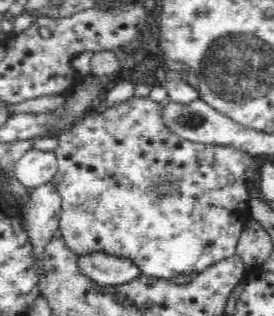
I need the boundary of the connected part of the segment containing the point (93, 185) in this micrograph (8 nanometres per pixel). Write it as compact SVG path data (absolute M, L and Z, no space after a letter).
M136 97L108 107L102 114L93 113L84 116L68 132L56 135L58 147L55 149L57 156L58 172L54 176L54 186L62 198L62 214L59 223L58 236L79 257L93 252L105 252L110 256L119 256L131 260L141 270L142 275L169 279L178 274L200 273L218 261L226 260L236 255L238 240L244 230L247 219L250 218L249 210L249 185L245 178L246 169L254 161L254 156L247 151L238 151L232 147L220 147L206 144L194 144L173 134L162 119L163 103L154 102L148 98Z

